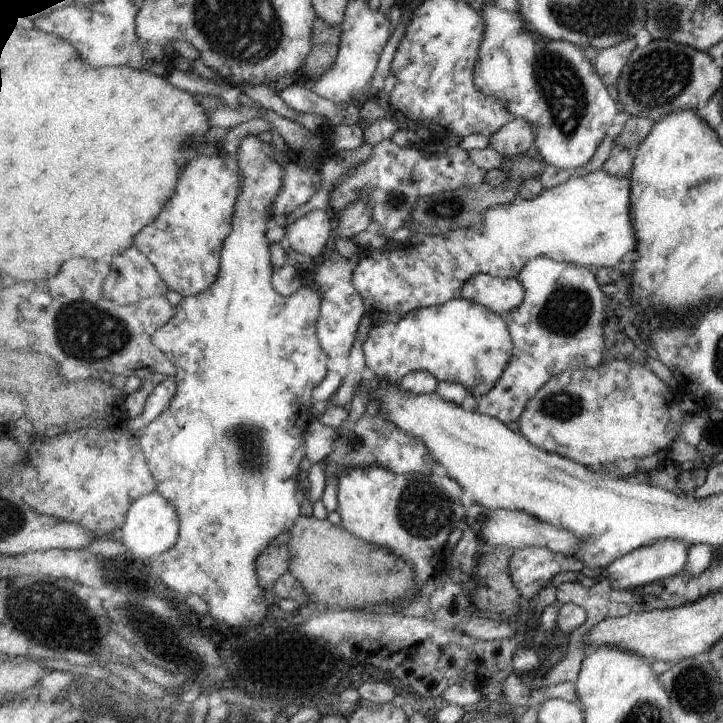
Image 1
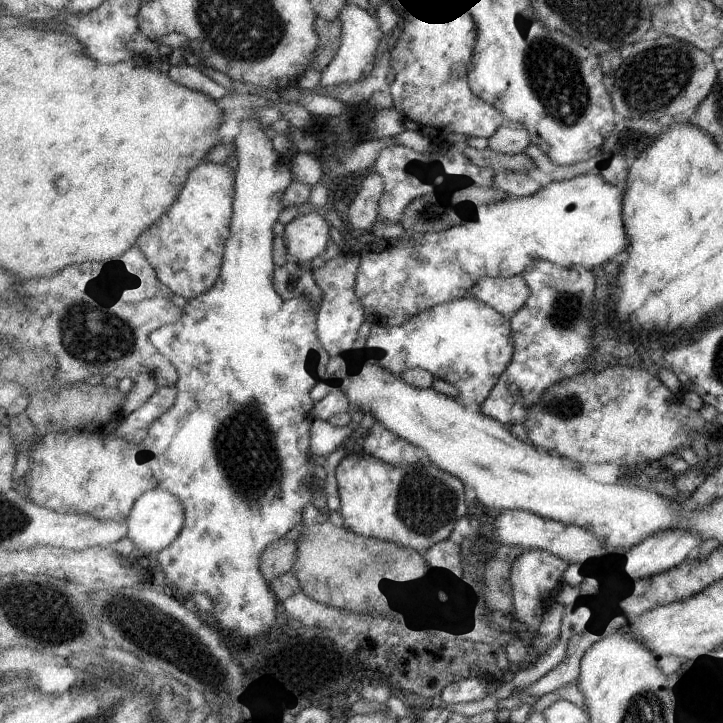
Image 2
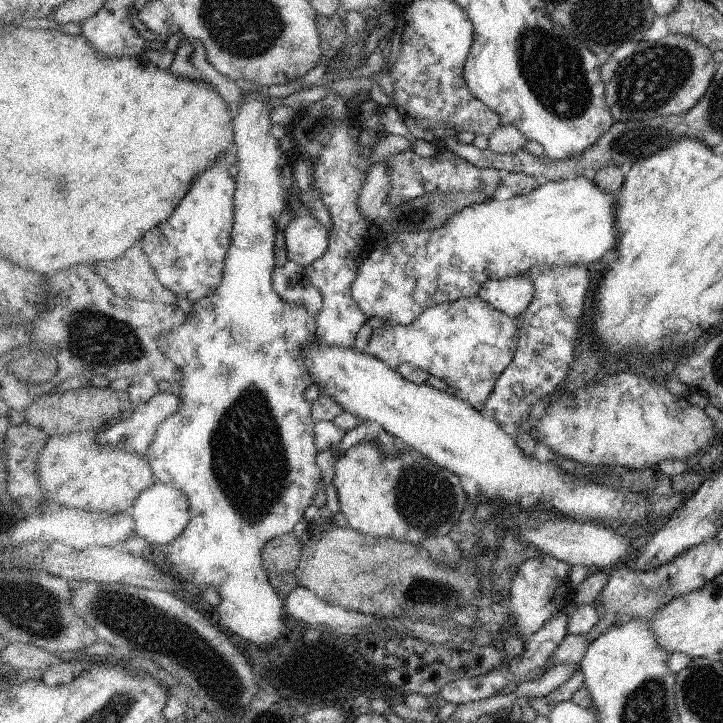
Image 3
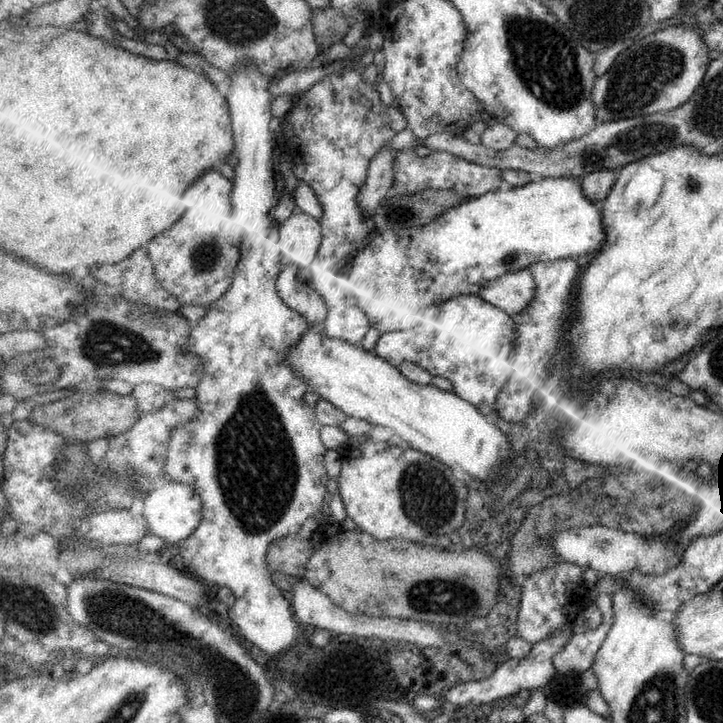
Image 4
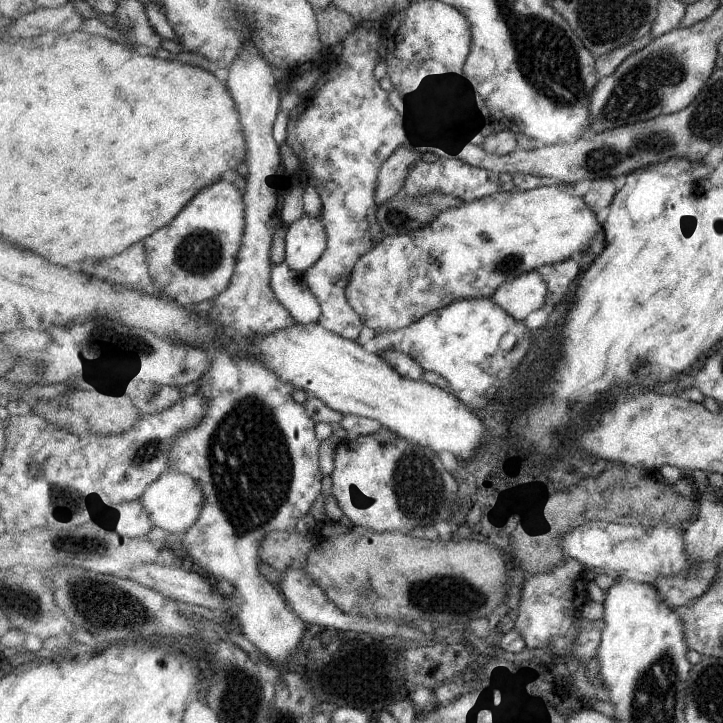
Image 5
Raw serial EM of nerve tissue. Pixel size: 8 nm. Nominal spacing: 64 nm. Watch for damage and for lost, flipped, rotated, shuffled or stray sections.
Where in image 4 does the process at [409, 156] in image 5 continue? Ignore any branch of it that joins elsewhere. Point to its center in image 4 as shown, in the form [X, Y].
[381, 184]

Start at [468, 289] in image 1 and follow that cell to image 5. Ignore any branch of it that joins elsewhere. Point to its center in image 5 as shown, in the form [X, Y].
[527, 293]

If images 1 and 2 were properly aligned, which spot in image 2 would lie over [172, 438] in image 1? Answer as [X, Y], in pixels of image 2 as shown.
[172, 438]

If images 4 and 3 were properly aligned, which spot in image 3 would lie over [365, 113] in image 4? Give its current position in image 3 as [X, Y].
[370, 116]

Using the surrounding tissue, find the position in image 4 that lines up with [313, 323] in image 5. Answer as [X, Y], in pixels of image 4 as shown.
[318, 326]

